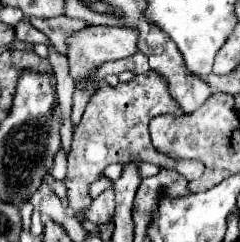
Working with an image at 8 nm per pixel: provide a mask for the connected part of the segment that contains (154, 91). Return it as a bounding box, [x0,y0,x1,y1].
[65,71,205,221]

